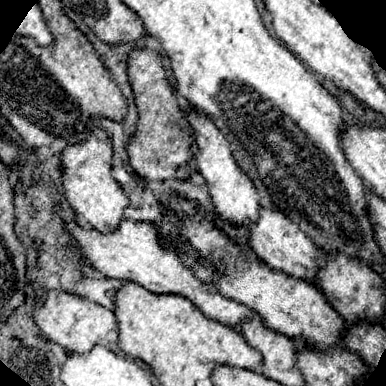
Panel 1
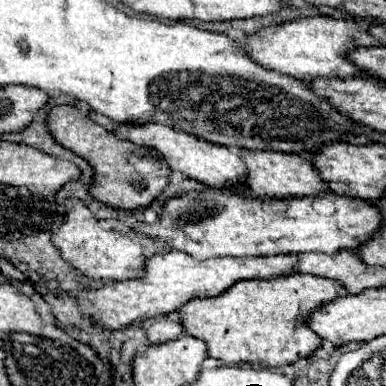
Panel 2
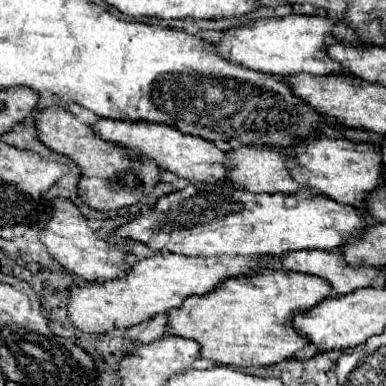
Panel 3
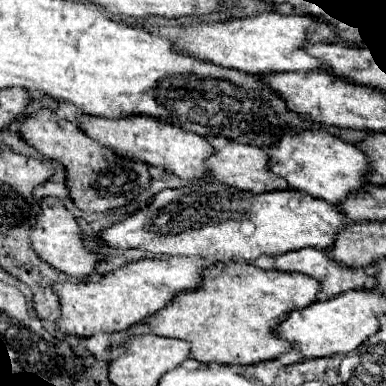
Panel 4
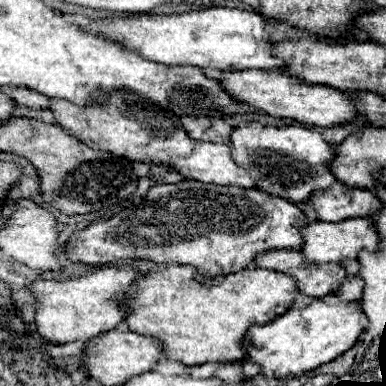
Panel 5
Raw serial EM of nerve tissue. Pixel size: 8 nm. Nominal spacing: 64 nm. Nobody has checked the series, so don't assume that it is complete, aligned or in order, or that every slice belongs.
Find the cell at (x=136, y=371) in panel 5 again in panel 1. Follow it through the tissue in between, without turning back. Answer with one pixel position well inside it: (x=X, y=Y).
(x=74, y=324)

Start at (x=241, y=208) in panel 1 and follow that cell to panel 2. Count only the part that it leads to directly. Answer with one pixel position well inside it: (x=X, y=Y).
(x=198, y=159)

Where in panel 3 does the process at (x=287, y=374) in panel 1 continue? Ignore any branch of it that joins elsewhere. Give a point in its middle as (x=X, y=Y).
(x=343, y=279)

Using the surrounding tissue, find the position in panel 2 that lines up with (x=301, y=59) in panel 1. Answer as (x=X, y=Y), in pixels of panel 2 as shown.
(x=197, y=21)

